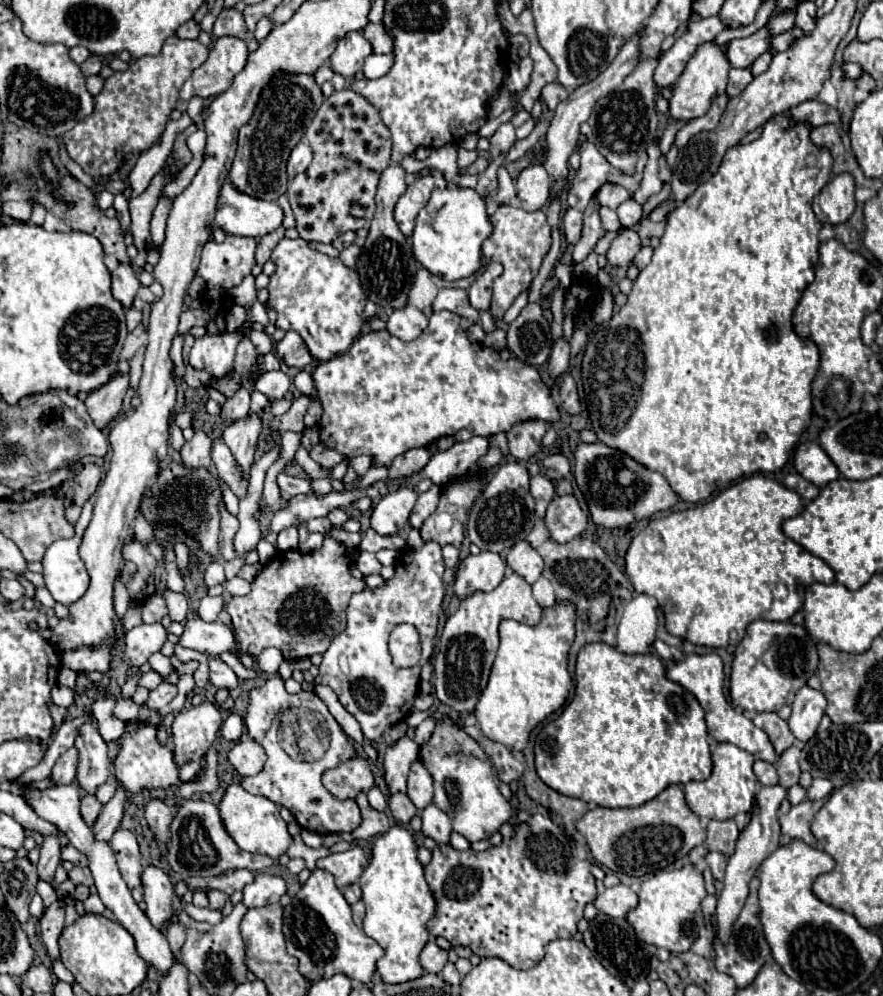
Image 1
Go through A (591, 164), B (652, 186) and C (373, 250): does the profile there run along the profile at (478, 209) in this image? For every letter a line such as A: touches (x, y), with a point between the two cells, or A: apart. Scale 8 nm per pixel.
A: apart
B: apart
C: touches (413, 254)

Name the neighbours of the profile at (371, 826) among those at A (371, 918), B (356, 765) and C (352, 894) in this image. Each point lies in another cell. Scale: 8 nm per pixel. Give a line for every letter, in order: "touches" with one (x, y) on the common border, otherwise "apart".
A: touches (386, 829)
B: touches (359, 792)
C: apart

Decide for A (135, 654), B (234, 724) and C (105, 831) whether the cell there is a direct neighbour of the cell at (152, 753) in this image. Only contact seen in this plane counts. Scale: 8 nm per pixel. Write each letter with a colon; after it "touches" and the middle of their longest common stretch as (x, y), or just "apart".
A: apart
B: apart
C: touches (123, 786)

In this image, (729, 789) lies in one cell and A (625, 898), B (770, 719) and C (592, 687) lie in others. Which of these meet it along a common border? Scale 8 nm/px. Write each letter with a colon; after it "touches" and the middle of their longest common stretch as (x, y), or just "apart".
A: apart
B: apart
C: touches (710, 773)

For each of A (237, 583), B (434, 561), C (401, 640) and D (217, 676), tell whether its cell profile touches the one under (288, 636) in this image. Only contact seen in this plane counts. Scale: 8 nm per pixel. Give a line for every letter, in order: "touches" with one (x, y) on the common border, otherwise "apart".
A: touches (245, 594)
B: touches (343, 619)
C: apart
D: apart

